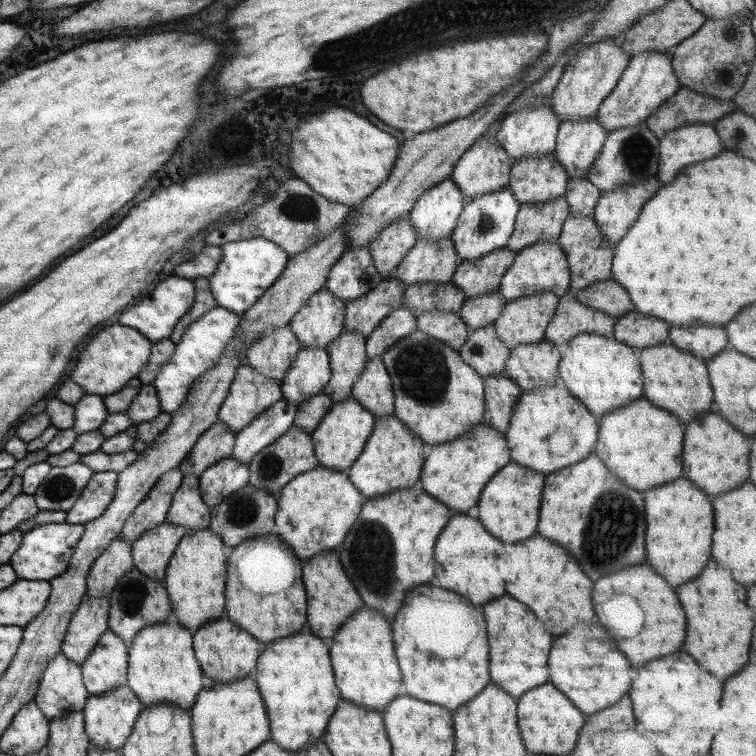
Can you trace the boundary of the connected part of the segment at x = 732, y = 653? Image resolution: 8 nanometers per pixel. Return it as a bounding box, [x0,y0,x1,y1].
[675,560,753,682]

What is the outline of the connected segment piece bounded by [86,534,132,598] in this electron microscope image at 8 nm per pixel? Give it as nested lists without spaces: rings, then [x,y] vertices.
[[[117,535],[105,551],[93,561],[86,579],[86,594],[91,597],[111,595],[115,583],[132,567],[131,548]]]

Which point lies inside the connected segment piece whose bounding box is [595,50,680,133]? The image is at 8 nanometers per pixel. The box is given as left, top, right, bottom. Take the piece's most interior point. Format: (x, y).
(648, 80)

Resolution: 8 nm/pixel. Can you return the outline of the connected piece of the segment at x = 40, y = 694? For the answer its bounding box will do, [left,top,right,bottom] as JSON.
[33,653,89,720]

